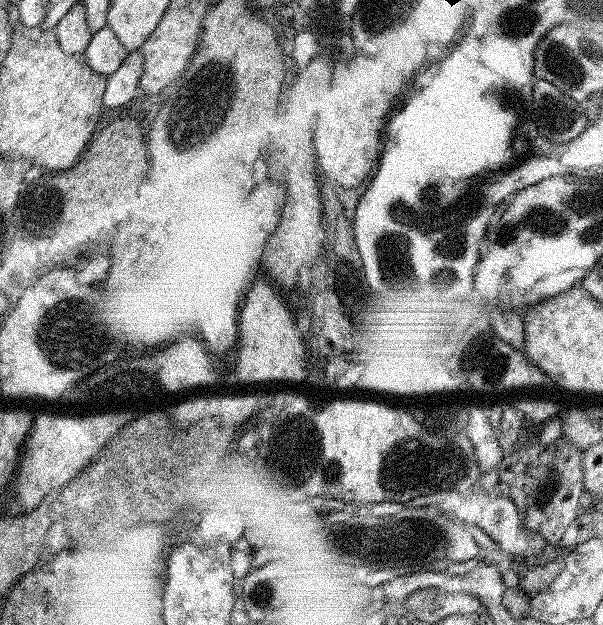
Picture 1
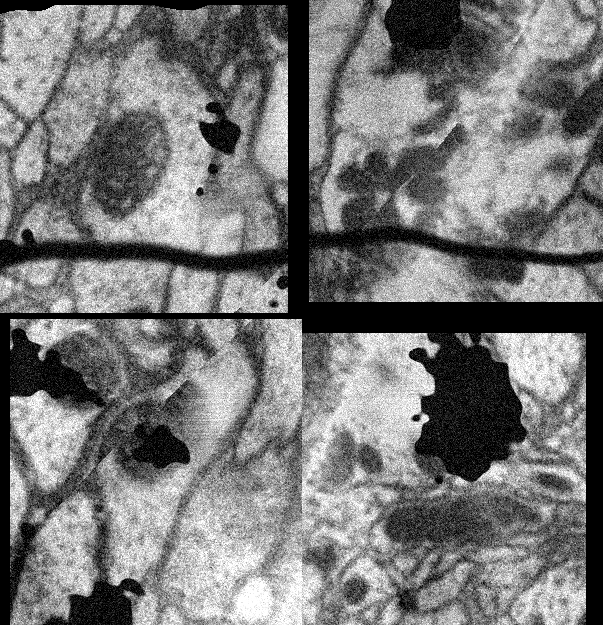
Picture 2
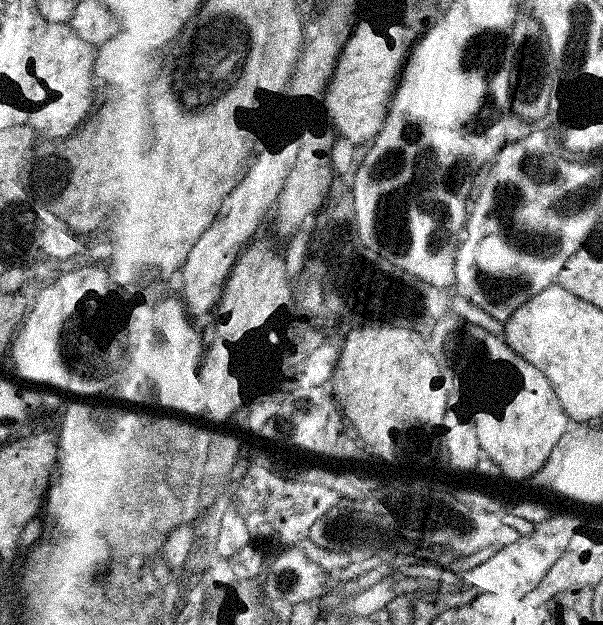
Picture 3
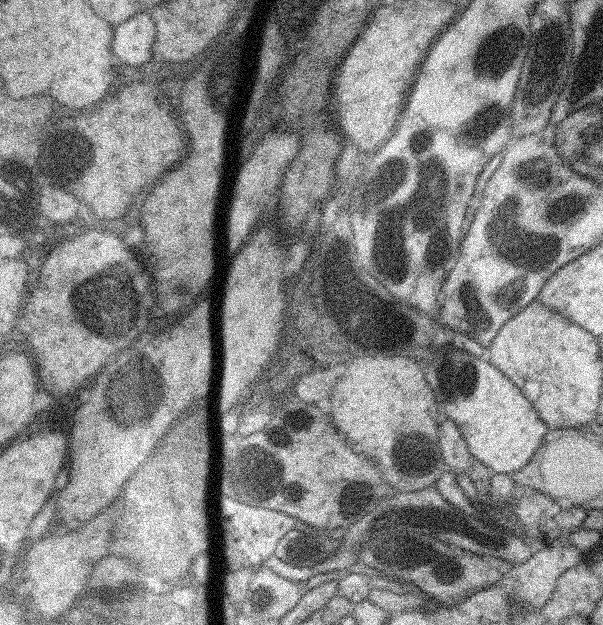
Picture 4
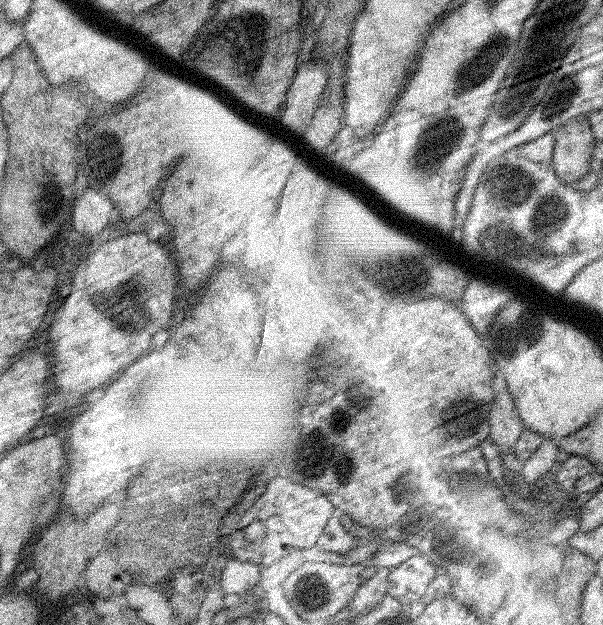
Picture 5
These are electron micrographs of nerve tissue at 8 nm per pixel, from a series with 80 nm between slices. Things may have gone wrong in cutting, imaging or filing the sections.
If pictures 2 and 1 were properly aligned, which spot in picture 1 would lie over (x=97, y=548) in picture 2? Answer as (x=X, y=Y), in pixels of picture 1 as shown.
(x=24, y=441)

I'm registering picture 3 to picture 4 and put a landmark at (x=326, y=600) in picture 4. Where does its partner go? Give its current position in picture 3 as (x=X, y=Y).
(x=367, y=589)

